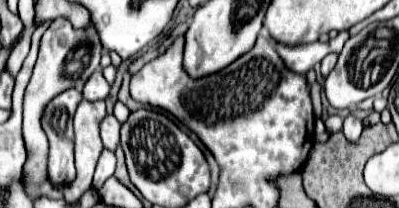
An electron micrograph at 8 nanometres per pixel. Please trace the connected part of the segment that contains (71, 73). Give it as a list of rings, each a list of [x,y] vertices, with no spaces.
[[[54,20],[48,30],[42,36],[40,42],[40,54],[32,72],[32,78],[28,82],[26,94],[24,94],[24,144],[28,152],[28,160],[22,170],[22,184],[32,186],[32,184],[42,184],[48,180],[48,136],[42,128],[42,114],[50,100],[64,90],[78,88],[80,82],[86,82],[92,72],[98,68],[102,56],[102,44],[98,40],[98,34],[94,32],[94,26],[86,30],[74,30],[68,20]]]

